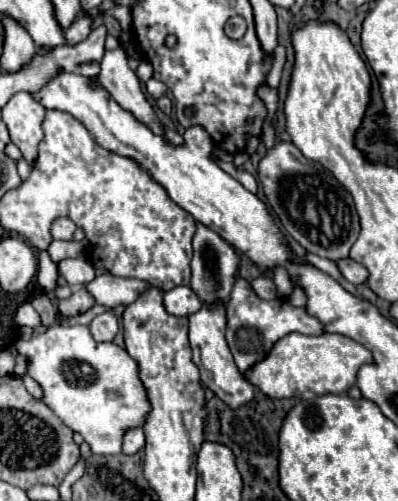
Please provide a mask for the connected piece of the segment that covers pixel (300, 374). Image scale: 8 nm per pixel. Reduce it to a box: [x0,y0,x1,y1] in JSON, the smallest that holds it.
[245,333,373,399]

